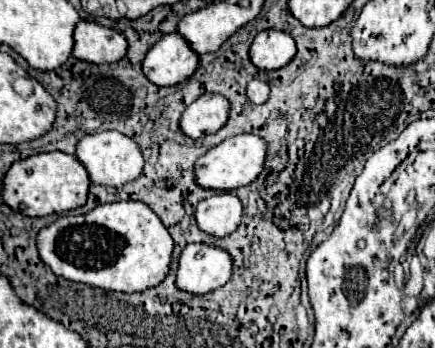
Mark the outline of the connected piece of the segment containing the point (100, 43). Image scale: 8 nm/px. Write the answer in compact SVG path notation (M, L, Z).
M80 19L74 27L72 57L88 63L116 63L126 55L126 39L94 21Z

